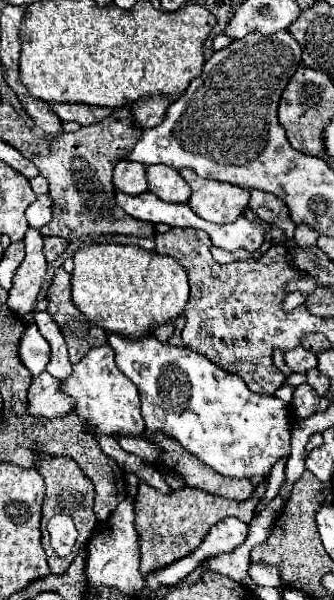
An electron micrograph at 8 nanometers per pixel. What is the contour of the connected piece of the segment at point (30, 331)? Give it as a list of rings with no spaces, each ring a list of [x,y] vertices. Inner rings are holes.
[[[24,326],[24,332],[18,344],[18,352],[22,364],[30,370],[32,376],[46,370],[46,364],[50,360],[50,346],[40,336],[36,326]]]

